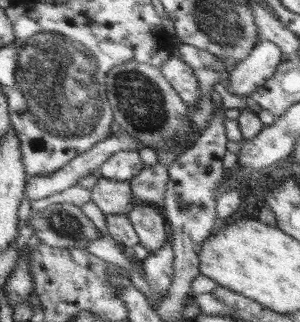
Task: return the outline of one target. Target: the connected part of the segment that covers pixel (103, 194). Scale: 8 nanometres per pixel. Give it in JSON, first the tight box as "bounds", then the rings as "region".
{"bounds":[91,177,137,214],"region":[[[101,177],[91,189],[91,200],[105,214],[126,214],[137,206],[132,183]]]}

